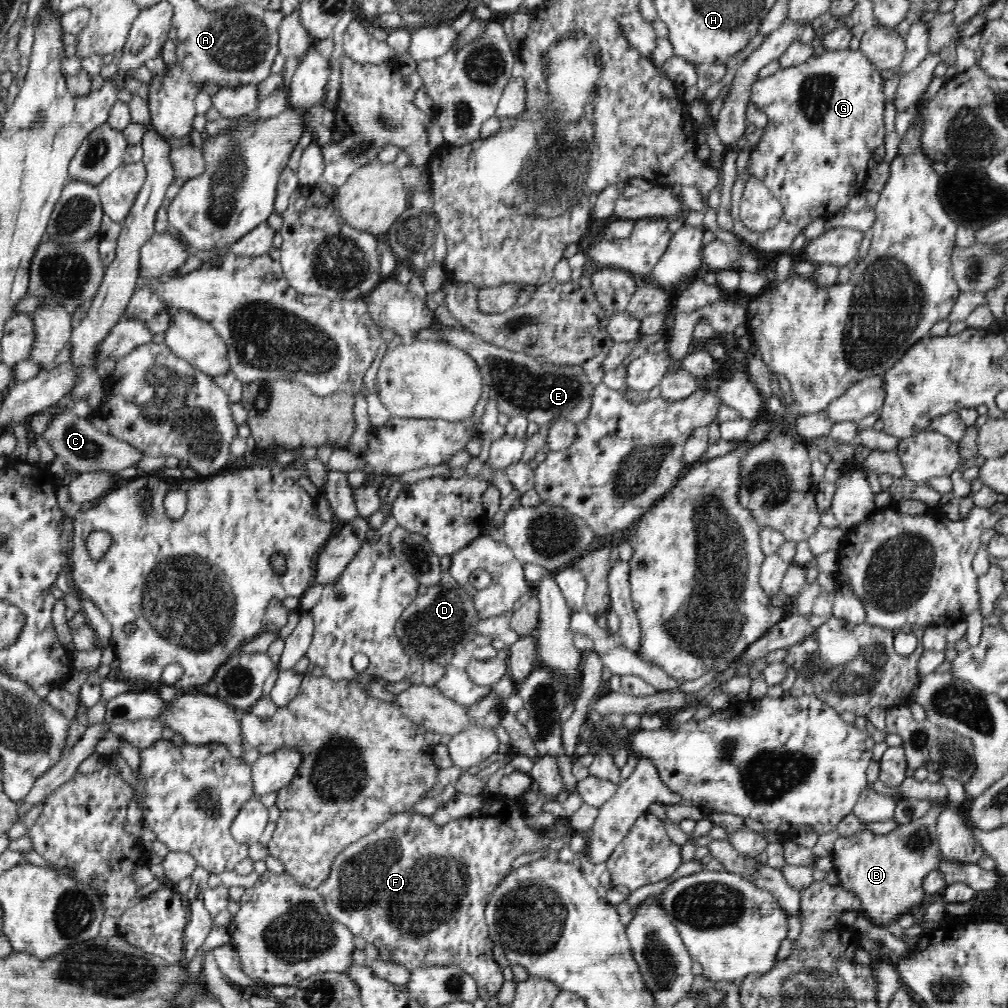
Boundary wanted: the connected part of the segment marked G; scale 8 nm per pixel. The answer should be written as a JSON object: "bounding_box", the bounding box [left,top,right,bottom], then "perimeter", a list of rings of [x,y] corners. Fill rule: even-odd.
{"bounding_box":[731,49,885,253],"perimeter":[[[851,49],[828,51],[812,56],[796,66],[777,70],[768,78],[758,79],[751,89],[751,102],[756,109],[764,112],[769,119],[765,134],[760,143],[750,150],[746,170],[731,188],[731,216],[734,222],[732,233],[747,246],[759,251],[788,253],[792,242],[802,234],[809,224],[817,218],[832,218],[847,211],[852,196],[864,192],[870,173],[868,162],[875,150],[885,144],[885,95],[881,72],[864,56],[860,50]],[[752,177],[762,184],[778,199],[784,216],[776,226],[769,230],[754,232],[744,226],[740,219],[745,182]]]}

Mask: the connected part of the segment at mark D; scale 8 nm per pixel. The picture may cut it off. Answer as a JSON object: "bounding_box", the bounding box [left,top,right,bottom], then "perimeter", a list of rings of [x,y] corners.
{"bounding_box":[395,572,481,667],"perimeter":[[[444,572],[441,574],[440,581],[433,586],[428,587],[428,592],[418,596],[406,611],[400,616],[399,622],[396,622],[395,632],[400,640],[404,653],[412,659],[420,661],[422,664],[427,662],[437,662],[443,667],[450,665],[450,660],[464,649],[473,640],[478,639],[477,626],[481,619],[479,618],[477,609],[473,604],[471,596],[456,583],[456,580],[449,574]]]}

